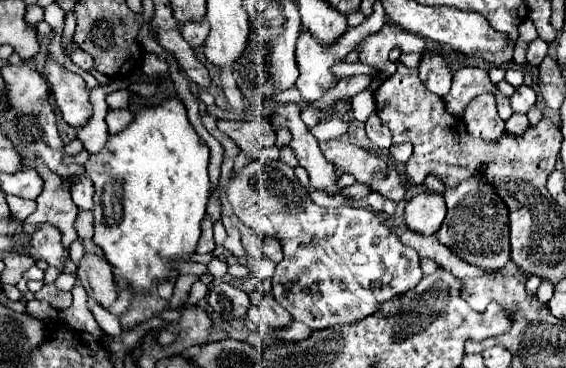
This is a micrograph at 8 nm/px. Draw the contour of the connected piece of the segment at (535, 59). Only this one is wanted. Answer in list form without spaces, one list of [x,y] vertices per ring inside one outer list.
[[[535,38],[531,44],[529,44],[529,48],[527,48],[527,60],[529,60],[529,64],[531,66],[539,66],[541,62],[543,62],[543,58],[545,58],[545,54],[547,54],[547,42],[543,42],[541,38]]]

